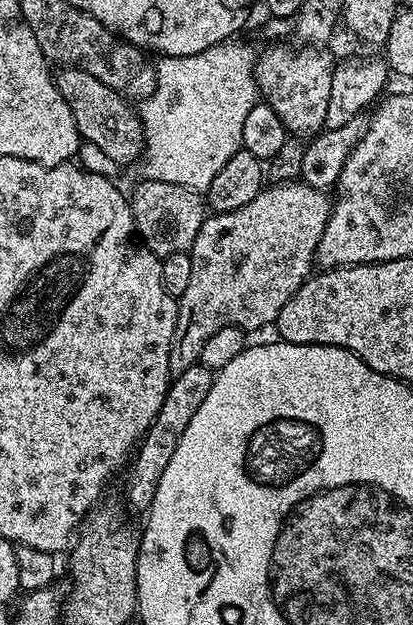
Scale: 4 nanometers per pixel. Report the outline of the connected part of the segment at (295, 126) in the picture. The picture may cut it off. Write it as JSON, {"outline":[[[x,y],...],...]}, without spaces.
{"outline":[[[276,43],[256,58],[256,88],[259,96],[282,119],[292,135],[315,135],[325,128],[326,90],[332,84],[334,60],[324,47],[300,47],[295,53],[291,44]]]}

